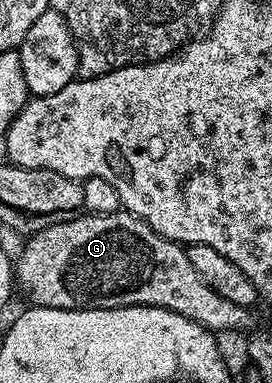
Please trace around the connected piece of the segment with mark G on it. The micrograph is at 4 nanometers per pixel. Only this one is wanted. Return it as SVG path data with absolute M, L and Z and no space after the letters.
M126 210L110 212L109 214L97 214L96 212L80 214L72 220L54 224L48 228L43 228L37 233L28 235L23 245L23 252L17 258L17 280L21 288L23 284L24 290L31 295L30 303L41 308L124 308L125 306L148 304L149 306L157 306L181 314L185 318L211 329L216 334L235 332L238 328L249 327L251 314L253 314L251 308L242 308L233 302L229 302L229 298L221 298L221 294L217 294L217 290L213 290L213 286L209 286L209 282L205 282L205 278L201 278L201 274L197 274L193 262L189 262L187 248L184 245L177 244L174 240L163 239L161 234L154 232L139 216L134 216L133 213Z

